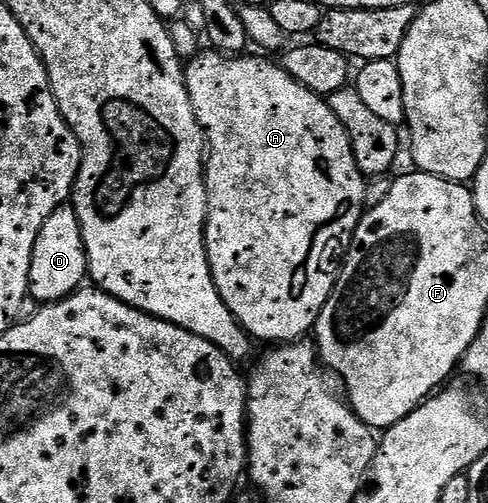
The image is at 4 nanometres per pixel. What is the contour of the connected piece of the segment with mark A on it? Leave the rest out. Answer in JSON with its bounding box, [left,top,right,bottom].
[184,52,366,344]

